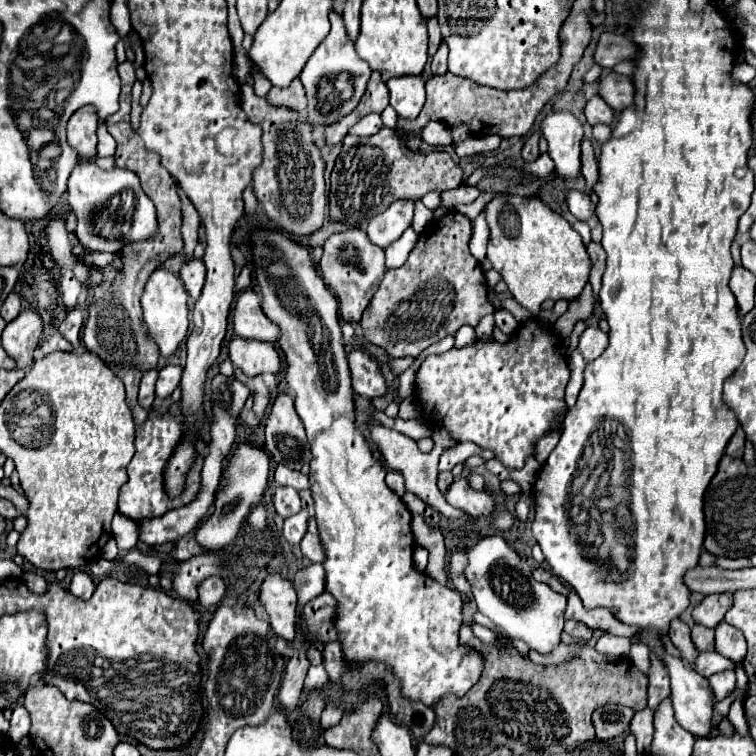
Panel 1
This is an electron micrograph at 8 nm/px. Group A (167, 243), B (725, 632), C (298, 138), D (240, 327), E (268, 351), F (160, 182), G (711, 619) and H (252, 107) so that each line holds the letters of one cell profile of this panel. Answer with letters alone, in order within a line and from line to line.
A F
B
C H
D
E
G

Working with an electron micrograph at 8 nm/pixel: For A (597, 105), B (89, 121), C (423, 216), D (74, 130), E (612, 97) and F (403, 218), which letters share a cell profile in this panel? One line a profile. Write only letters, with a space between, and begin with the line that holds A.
A
B D
C
E
F

